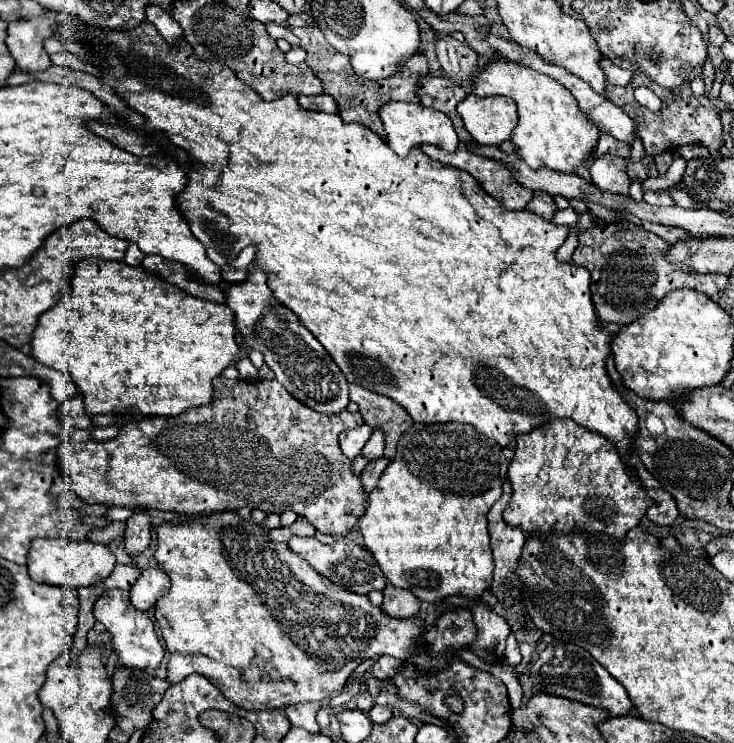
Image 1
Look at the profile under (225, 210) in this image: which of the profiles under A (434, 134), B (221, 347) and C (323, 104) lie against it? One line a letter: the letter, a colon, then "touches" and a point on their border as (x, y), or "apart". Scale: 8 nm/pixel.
A: touches (396, 153)
B: apart
C: touches (313, 110)

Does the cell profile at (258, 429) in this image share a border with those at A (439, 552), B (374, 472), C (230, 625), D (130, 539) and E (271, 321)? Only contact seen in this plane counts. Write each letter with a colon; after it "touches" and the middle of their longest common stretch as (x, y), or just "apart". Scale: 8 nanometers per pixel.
A: touches (364, 510)
B: touches (362, 485)
C: touches (213, 513)
D: touches (140, 508)
E: touches (302, 402)

